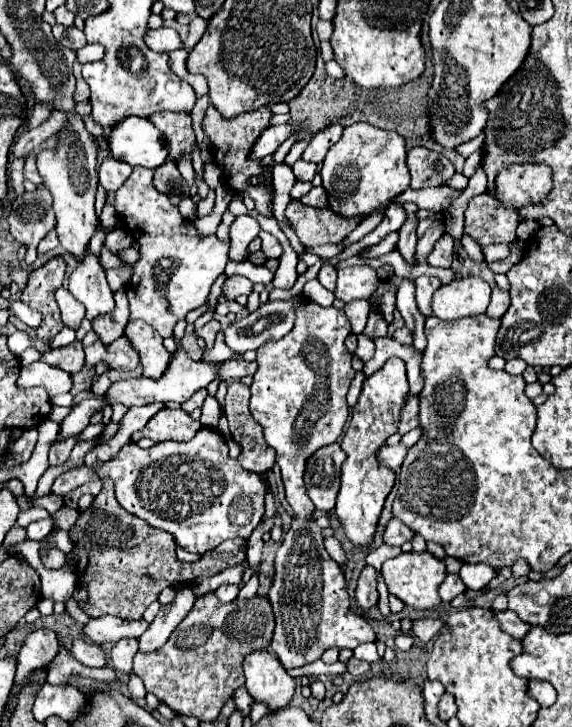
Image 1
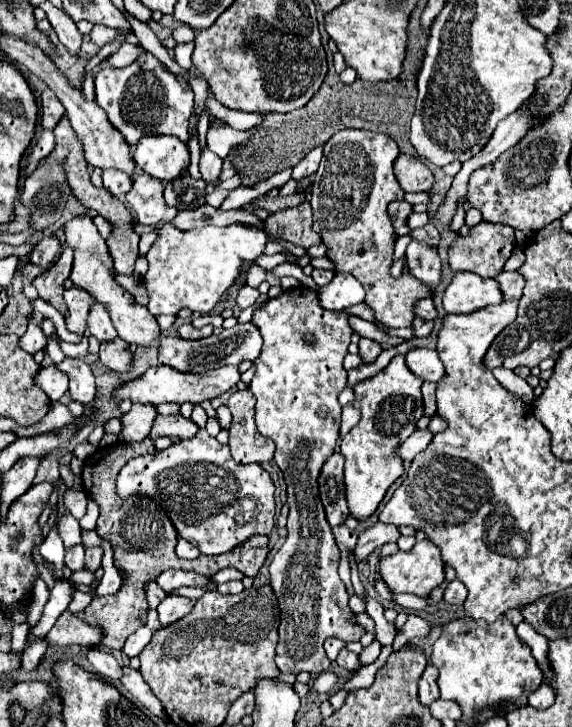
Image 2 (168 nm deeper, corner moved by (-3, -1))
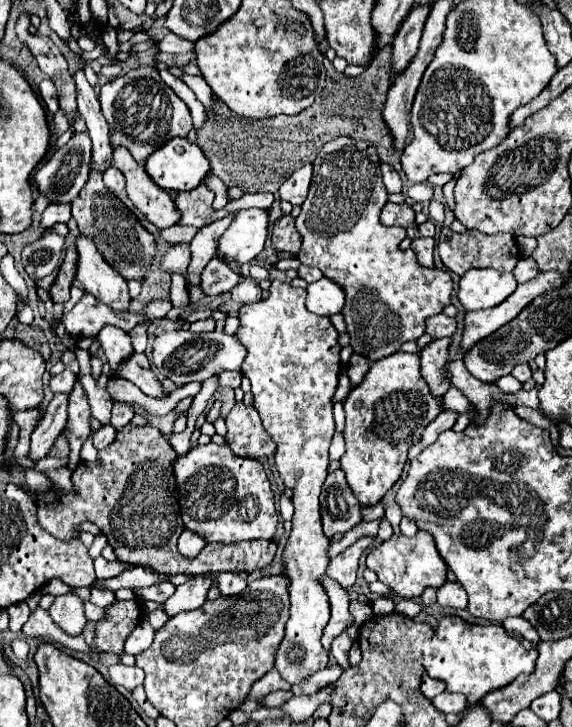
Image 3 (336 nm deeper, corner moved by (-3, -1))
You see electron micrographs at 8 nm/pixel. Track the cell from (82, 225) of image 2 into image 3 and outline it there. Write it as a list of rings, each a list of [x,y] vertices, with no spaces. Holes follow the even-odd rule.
[[[78,235],[76,237],[76,249],[78,249],[78,271],[76,279],[84,285],[88,293],[92,293],[100,303],[116,309],[116,311],[128,311],[130,309],[130,293],[126,279],[116,273],[100,257],[100,251],[96,249],[96,243],[92,243],[92,237]]]

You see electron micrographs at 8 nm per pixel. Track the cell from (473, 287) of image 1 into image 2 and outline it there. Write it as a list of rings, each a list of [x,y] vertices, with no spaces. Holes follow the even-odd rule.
[[[456,273],[442,297],[446,313],[472,313],[500,301],[502,291],[498,281],[480,277],[476,273]]]

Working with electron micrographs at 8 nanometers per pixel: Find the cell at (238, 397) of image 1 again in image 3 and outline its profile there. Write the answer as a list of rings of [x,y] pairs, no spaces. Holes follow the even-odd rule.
[[[238,401],[226,417],[228,425],[228,447],[238,453],[238,457],[270,457],[276,451],[276,443],[268,437],[262,427],[260,415],[252,405]]]

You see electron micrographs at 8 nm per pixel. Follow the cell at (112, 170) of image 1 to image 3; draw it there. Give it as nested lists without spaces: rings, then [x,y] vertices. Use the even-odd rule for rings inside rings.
[[[110,167],[108,171],[104,171],[104,185],[106,185],[106,187],[112,191],[112,193],[124,191],[126,181],[124,181],[122,171],[120,171],[120,169],[116,169],[116,167]]]

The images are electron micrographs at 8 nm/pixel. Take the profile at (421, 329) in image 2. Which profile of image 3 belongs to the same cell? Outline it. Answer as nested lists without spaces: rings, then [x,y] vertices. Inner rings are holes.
[[[434,315],[428,317],[426,321],[426,333],[434,339],[442,339],[442,337],[450,337],[456,331],[456,321],[454,317],[446,317],[446,315]]]

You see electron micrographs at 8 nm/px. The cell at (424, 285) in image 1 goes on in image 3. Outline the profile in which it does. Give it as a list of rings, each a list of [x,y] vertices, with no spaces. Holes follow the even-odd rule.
[[[420,237],[420,239],[412,241],[412,249],[422,267],[428,267],[428,269],[434,267],[434,239]]]

